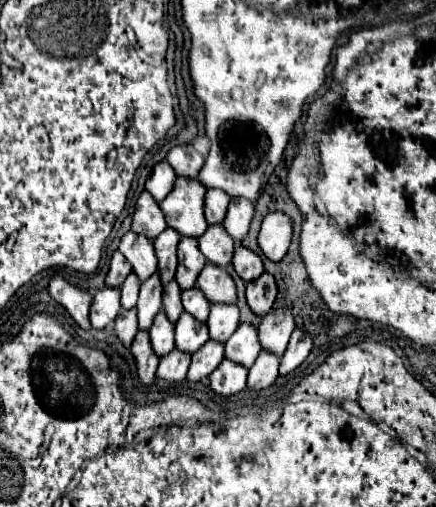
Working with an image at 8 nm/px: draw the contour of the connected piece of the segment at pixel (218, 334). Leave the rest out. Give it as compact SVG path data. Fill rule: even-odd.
M212 305L206 323L210 329L210 339L228 341L228 337L240 325L240 309L238 305Z

